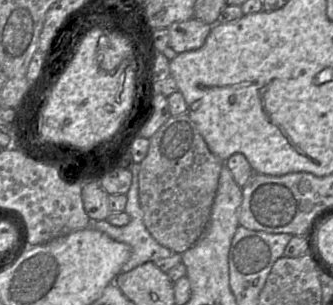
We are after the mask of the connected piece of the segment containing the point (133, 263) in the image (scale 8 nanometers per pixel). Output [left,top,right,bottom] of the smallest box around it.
[91,163,175,273]

